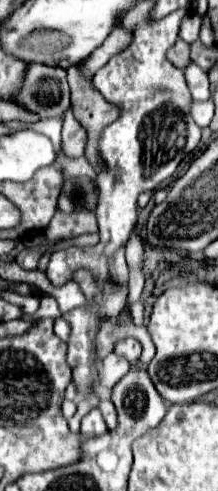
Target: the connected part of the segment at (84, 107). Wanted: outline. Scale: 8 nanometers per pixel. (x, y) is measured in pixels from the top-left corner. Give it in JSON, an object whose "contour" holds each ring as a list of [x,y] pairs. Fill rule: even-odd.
{"contour":[[[72,65],[68,67],[68,83],[70,83],[70,89],[72,89],[72,109],[74,109],[74,115],[76,119],[84,125],[84,129],[88,131],[88,145],[86,145],[86,159],[92,163],[92,167],[102,167],[98,165],[98,137],[102,135],[102,129],[106,125],[110,125],[112,121],[118,119],[118,109],[104,101],[104,97],[98,93],[98,89],[94,89],[92,81],[90,79],[84,79],[78,65]]]}

